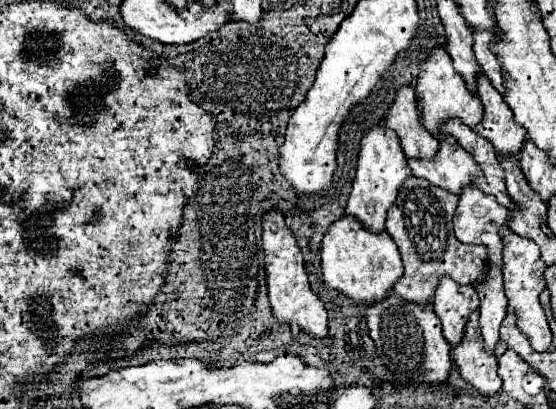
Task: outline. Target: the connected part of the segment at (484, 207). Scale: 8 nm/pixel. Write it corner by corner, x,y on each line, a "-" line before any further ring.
467,187
463,189
463,193
459,195
459,205
457,205
457,213
453,219
453,227
455,227
455,235
459,237
459,241
463,243
483,243
489,247
489,259
491,263
495,263
499,269
503,269
503,239
499,235
501,227
507,227
511,219
511,211
503,205
497,203
497,199
493,195
483,195
483,191
479,191
477,187

